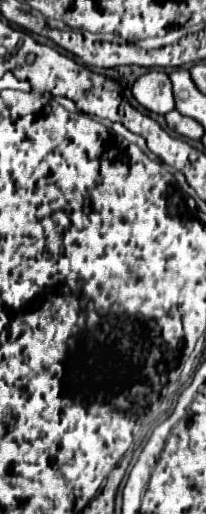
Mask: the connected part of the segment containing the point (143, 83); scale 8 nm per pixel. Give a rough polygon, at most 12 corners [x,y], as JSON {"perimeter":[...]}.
{"perimeter":[[153,70],[139,76],[133,98],[149,112],[175,110],[171,80]]}

